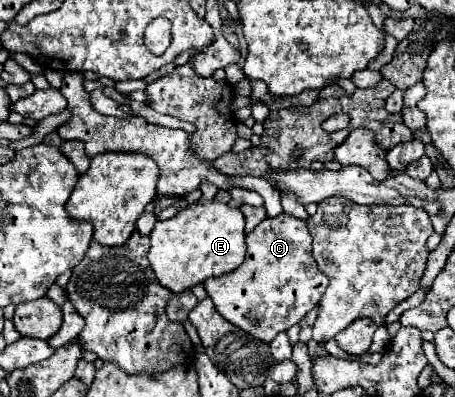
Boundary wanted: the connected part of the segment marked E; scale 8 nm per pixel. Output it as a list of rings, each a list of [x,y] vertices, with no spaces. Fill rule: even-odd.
[[[195,203],[189,205],[187,209],[179,211],[175,217],[165,219],[165,221],[157,221],[149,239],[151,239],[151,249],[147,253],[147,259],[151,263],[151,269],[157,277],[157,281],[167,287],[171,293],[179,295],[181,291],[187,291],[195,285],[199,285],[201,281],[209,279],[209,277],[221,277],[233,269],[237,269],[243,259],[245,259],[245,217],[239,209],[233,209],[225,203]]]

